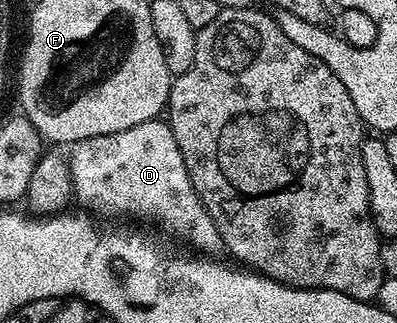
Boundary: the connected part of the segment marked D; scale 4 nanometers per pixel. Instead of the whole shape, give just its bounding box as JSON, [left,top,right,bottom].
[68,119,222,254]

